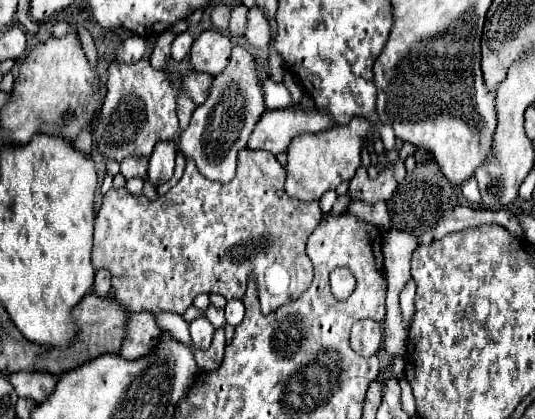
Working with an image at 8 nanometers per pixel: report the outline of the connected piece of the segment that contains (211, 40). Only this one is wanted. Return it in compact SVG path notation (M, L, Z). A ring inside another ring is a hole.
M204 30L192 44L190 64L198 72L218 76L230 62L232 40L220 30Z

